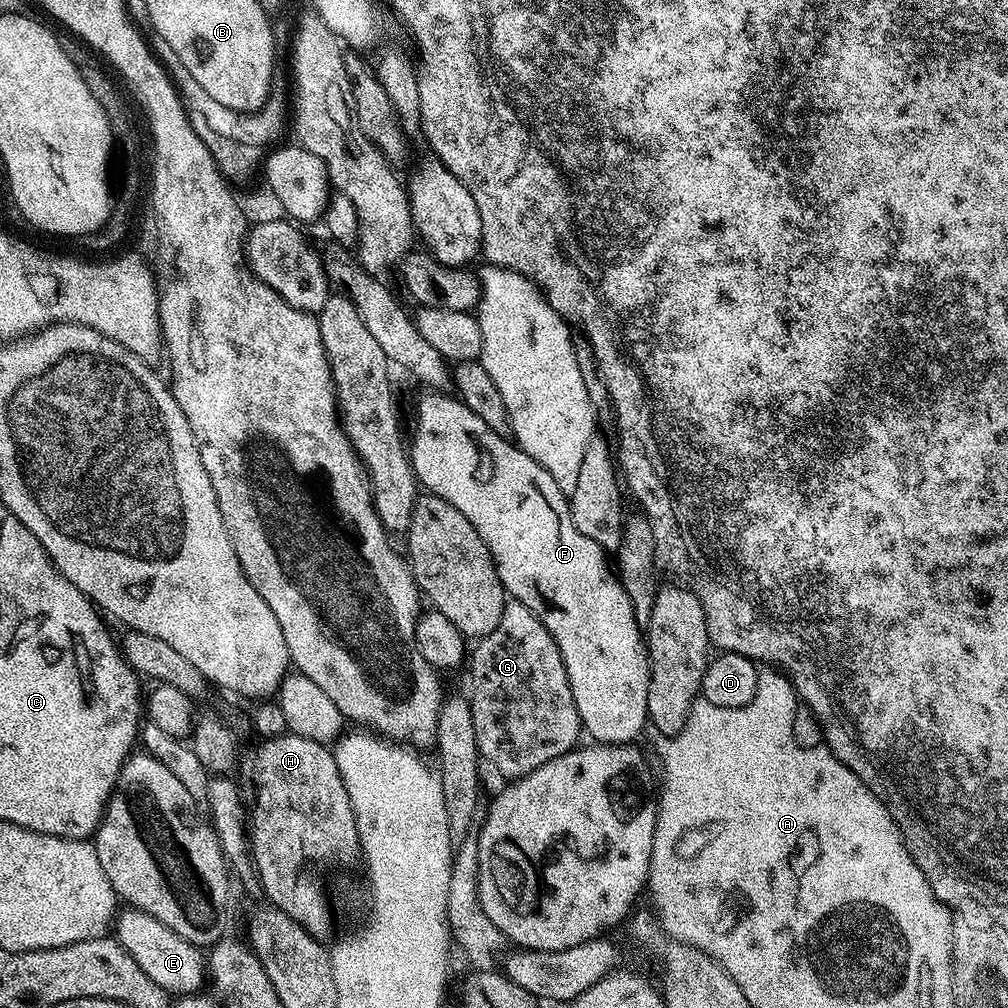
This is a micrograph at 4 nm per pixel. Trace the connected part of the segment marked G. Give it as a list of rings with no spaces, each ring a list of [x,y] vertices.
[[[509,599],[502,610],[502,618],[498,618],[498,626],[494,626],[494,630],[490,630],[490,634],[479,637],[475,644],[476,649],[473,652],[471,649],[470,652],[470,664],[472,660],[472,694],[470,693],[470,701],[473,710],[474,731],[477,734],[477,750],[485,761],[488,759],[502,775],[508,776],[507,779],[513,781],[538,770],[538,766],[546,766],[546,762],[572,751],[581,743],[582,725],[578,714],[578,706],[574,702],[574,694],[570,690],[570,682],[566,674],[566,666],[562,662],[562,654],[558,650],[558,642],[554,642],[550,630],[546,630],[546,626],[542,626],[542,622],[529,608],[522,606],[522,602]]]

